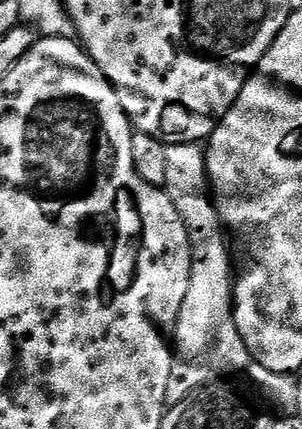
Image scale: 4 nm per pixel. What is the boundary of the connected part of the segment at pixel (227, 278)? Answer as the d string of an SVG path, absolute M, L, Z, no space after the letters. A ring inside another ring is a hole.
M191 142L190 144L174 144L166 145L166 184L163 189L168 191L170 200L174 204L174 208L178 208L178 216L182 216L182 224L186 224L186 232L188 239L192 245L192 267L190 268L190 288L186 288L186 300L182 300L182 308L178 312L178 320L174 331L174 353L172 355L172 371L170 372L170 384L166 388L166 403L169 407L177 406L182 400L186 400L186 396L190 392L194 392L200 386L205 386L207 382L214 382L223 379L225 376L236 376L239 372L247 371L250 365L248 357L248 349L242 340L242 336L238 336L238 324L234 324L234 312L232 311L232 291L234 289L234 258L232 262L232 254L228 251L228 238L226 227L220 221L220 214L216 210L216 204L212 201L210 187L208 184L208 169L206 168L206 150L203 145Z

